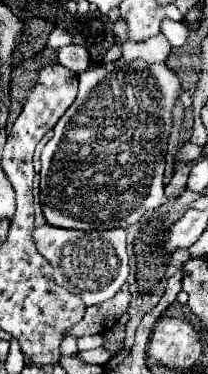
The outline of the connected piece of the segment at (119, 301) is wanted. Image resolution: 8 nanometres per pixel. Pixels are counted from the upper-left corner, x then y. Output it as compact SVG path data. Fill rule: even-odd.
M123 285L121 291L119 291L113 299L109 299L109 301L105 301L105 303L99 303L99 305L87 307L83 319L81 319L75 327L71 327L69 331L65 331L65 335L83 337L83 335L105 333L107 329L113 327L113 323L117 321L117 317L127 311L129 299L131 299L129 287Z

